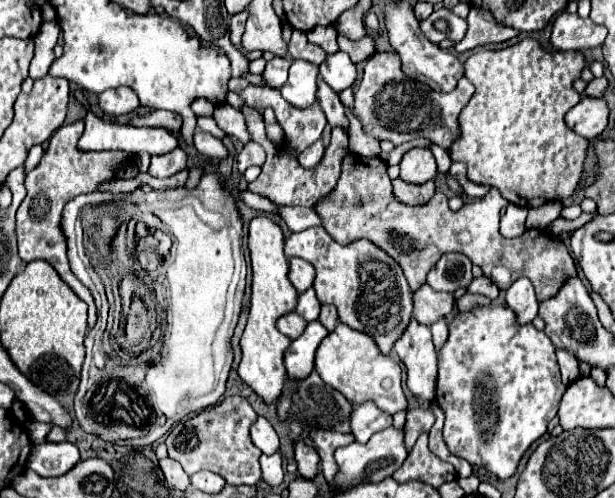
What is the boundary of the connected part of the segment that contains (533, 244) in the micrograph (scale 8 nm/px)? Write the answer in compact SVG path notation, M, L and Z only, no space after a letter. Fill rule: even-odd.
M349 154L343 160L343 172L341 178L335 186L335 190L331 194L327 194L323 200L317 202L315 210L323 220L323 228L327 232L331 232L331 238L337 240L339 244L349 244L353 240L359 238L367 238L373 244L377 244L379 248L383 248L393 260L399 262L399 266L403 268L407 282L411 286L411 290L417 290L419 284L425 282L425 276L429 272L429 268L441 258L441 254L445 252L461 252L465 254L473 264L483 268L483 274L489 276L499 288L501 288L501 266L509 270L511 280L517 280L521 276L527 276L537 292L537 300L543 302L551 296L555 296L561 288L561 284L565 282L567 276L575 276L575 262L567 250L567 246L563 244L563 240L559 236L551 236L547 230L527 230L523 236L507 240L501 236L499 232L499 210L503 208L503 196L497 192L497 188L491 188L481 200L469 202L465 204L459 212L449 210L447 206L447 196L437 192L425 206L407 206L407 204L399 204L395 200L395 196L391 194L391 180L387 176L387 164L381 158L365 158L359 154ZM467 230L471 234L471 242L467 246L459 244L459 232Z

